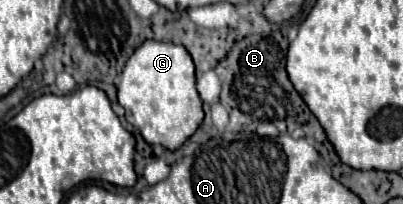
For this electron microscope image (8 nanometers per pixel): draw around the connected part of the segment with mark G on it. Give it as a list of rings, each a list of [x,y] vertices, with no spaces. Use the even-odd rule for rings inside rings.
[[[144,41],[128,59],[124,65],[124,71],[120,75],[118,83],[118,103],[126,111],[126,121],[140,131],[144,141],[148,145],[162,145],[168,151],[176,151],[202,123],[204,109],[200,95],[194,87],[194,63],[188,55],[188,51],[182,45],[174,43],[160,43],[160,41]]]

